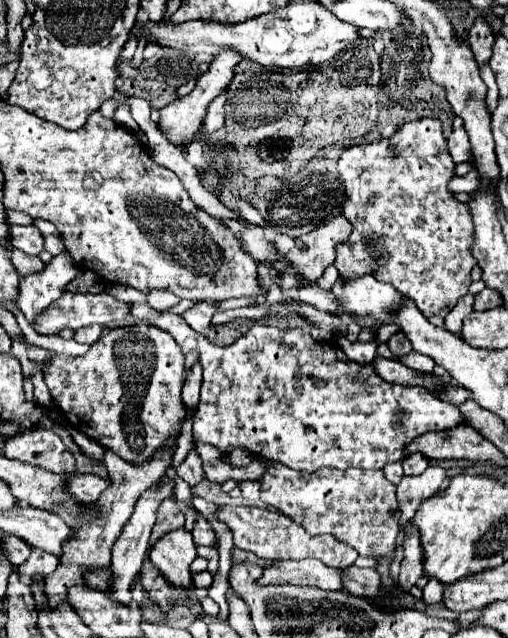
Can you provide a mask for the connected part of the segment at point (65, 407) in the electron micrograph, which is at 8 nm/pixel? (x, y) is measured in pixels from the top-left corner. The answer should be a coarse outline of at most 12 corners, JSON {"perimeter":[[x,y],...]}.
{"perimeter":[[105,330],[43,378],[75,430],[129,462],[175,444],[185,356]]}

